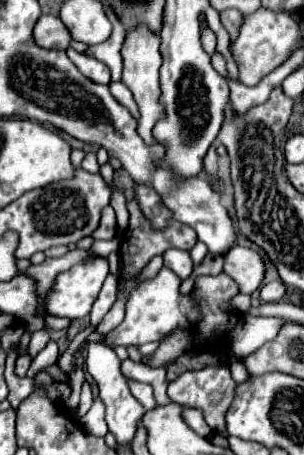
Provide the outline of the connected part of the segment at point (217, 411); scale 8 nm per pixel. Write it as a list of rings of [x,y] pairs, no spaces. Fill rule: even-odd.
[[[208,366],[208,368],[200,368],[200,370],[188,370],[184,372],[184,376],[178,376],[176,380],[172,380],[168,384],[168,398],[172,402],[178,402],[182,406],[188,408],[198,408],[204,414],[206,424],[218,432],[224,434],[226,432],[226,412],[234,400],[236,394],[236,382],[230,376],[230,368],[228,366]]]

